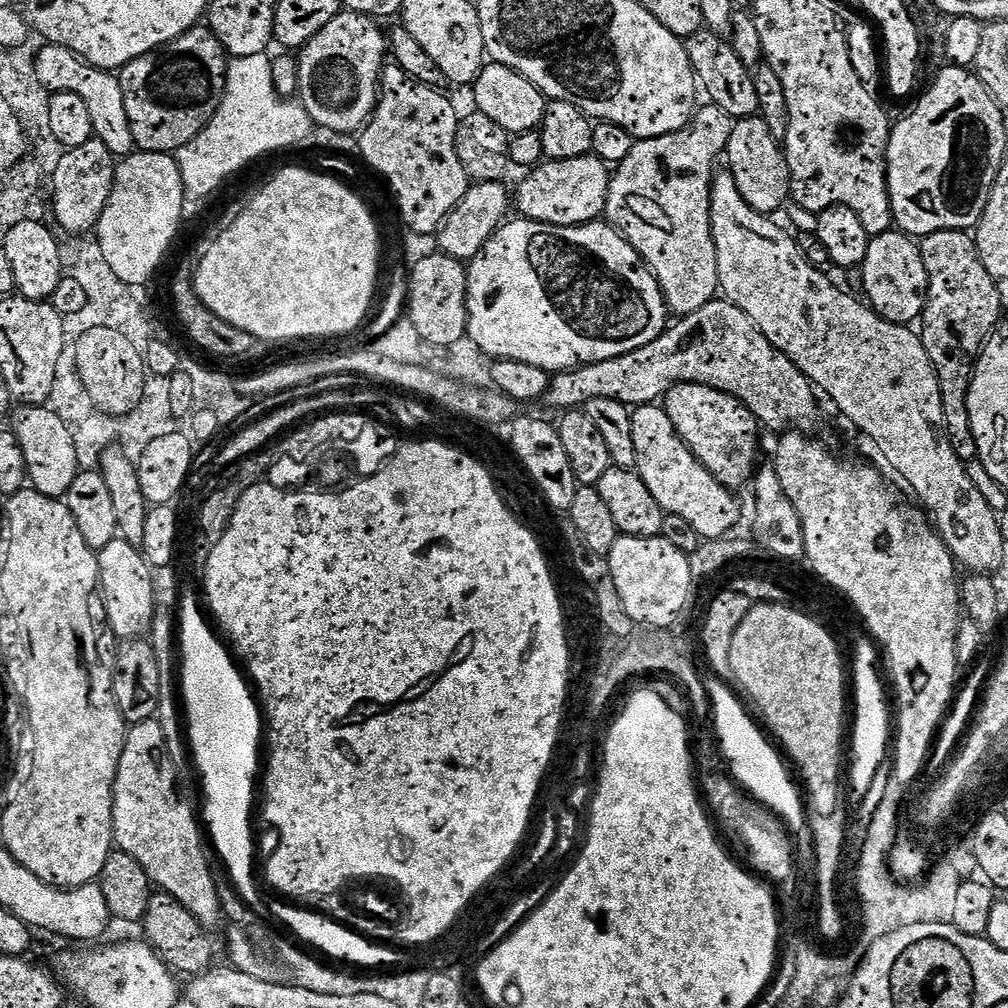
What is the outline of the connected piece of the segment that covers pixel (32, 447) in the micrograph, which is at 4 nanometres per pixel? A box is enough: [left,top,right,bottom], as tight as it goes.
[14,406,78,498]

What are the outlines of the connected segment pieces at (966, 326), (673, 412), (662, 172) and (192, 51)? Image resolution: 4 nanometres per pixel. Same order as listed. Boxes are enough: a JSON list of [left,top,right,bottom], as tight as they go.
[[918,231,1002,413],[662,384,758,490],[607,102,734,314],[119,26,226,154]]

